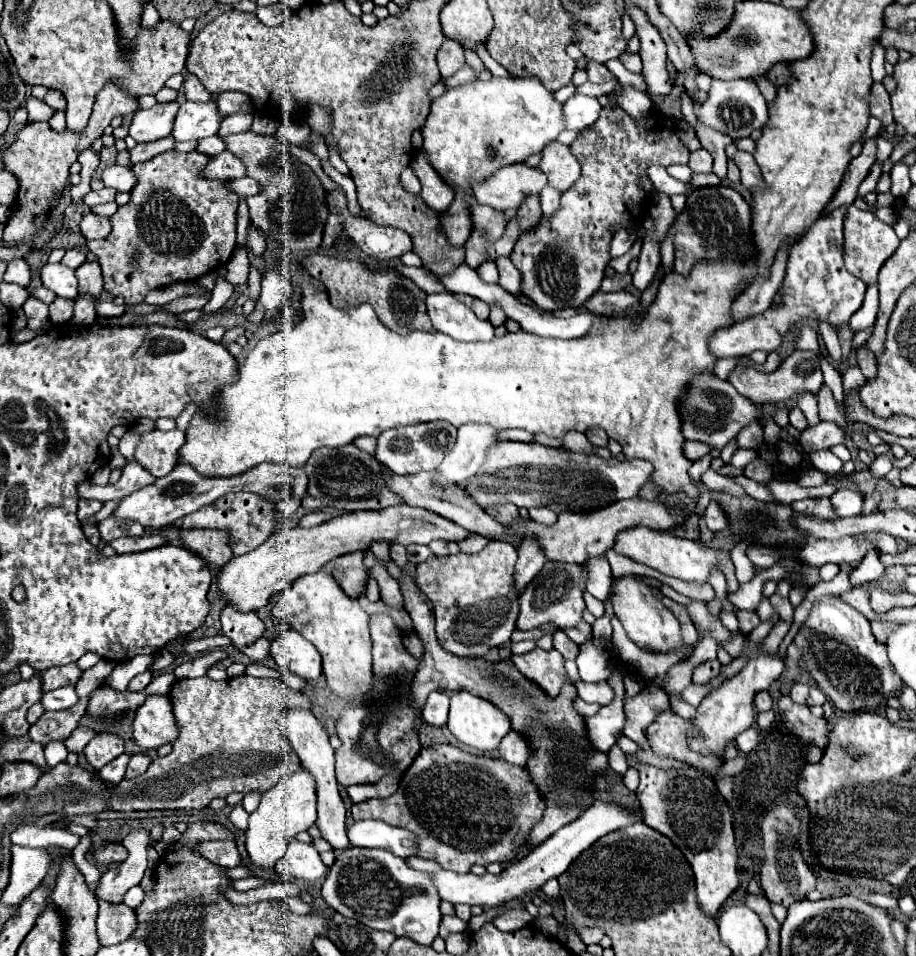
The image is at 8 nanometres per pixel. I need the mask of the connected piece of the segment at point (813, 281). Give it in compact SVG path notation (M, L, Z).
M837 208L827 216L827 220L817 220L811 228L795 242L791 248L791 260L787 264L787 274L783 280L783 302L777 310L767 310L763 316L755 316L751 324L733 324L727 328L719 328L709 338L709 350L715 358L741 358L749 356L755 350L775 350L785 330L799 322L801 318L827 320L835 328L847 324L849 318L861 308L865 296L865 282L853 276L843 262L843 240L841 240L841 224L847 208Z

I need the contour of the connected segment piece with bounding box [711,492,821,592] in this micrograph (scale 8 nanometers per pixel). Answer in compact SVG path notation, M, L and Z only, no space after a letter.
M711 492L711 500L715 500L715 502L721 506L721 510L725 512L727 522L729 522L729 532L731 532L731 536L733 536L735 540L739 540L739 542L745 540L745 544L749 544L749 546L771 548L771 550L777 550L777 552L781 552L781 554L787 554L787 556L781 556L781 558L777 560L779 566L785 566L785 568L791 570L791 574L787 574L785 580L789 580L789 582L801 582L801 580L805 580L805 582L807 582L805 592L807 592L809 588L813 588L815 584L821 582L819 568L817 568L817 566L807 566L807 564L803 564L803 562L795 556L795 552L797 552L799 546L801 546L801 540L807 538L809 534L807 534L805 530L793 526L795 522L793 522L793 508L791 508L791 506L779 504L779 502L761 502L761 500L751 498L749 494L745 494L745 496L741 496L741 498L735 498L735 496L725 494L725 492Z

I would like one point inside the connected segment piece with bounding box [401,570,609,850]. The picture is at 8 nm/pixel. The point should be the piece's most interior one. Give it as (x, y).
(563, 765)

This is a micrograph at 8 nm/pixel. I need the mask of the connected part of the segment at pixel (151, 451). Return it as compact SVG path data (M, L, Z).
M153 430L141 436L135 448L135 460L155 478L167 476L177 464L177 450L185 444L181 430Z

